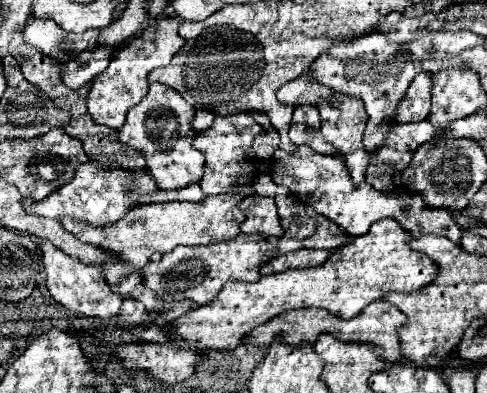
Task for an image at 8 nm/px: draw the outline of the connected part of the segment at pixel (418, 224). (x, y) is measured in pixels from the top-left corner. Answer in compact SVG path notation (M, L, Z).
M298 146L296 154L276 154L270 164L270 174L276 184L286 186L290 192L298 194L298 198L306 204L312 204L312 208L326 216L328 220L336 222L342 226L342 230L350 236L362 236L370 230L370 226L382 218L394 218L406 232L410 232L414 238L424 236L424 234L436 234L436 236L446 236L450 238L456 246L460 246L462 240L462 230L456 226L452 214L448 210L432 210L424 204L424 200L414 194L388 194L388 192L378 192L366 182L354 184L348 168L342 158L332 158L332 156L322 156L316 154L310 146Z

